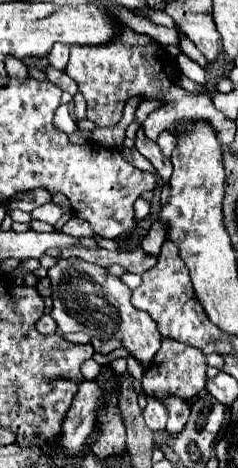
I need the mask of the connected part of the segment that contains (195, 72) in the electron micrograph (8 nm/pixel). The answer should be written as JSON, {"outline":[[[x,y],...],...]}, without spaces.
{"outline":[[[184,53],[176,57],[176,63],[180,67],[180,73],[184,73],[188,79],[192,79],[198,85],[206,85],[206,71],[192,59],[188,59]]]}

